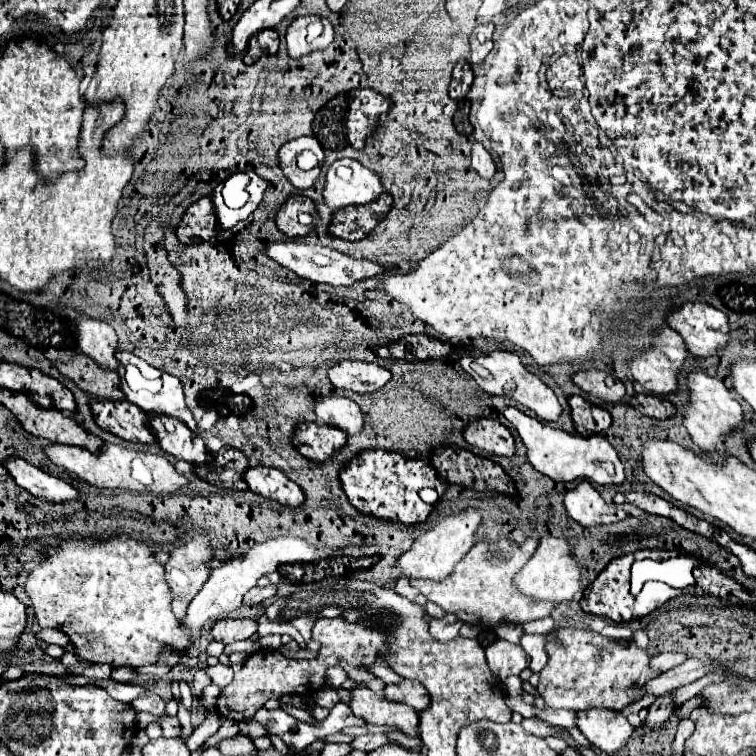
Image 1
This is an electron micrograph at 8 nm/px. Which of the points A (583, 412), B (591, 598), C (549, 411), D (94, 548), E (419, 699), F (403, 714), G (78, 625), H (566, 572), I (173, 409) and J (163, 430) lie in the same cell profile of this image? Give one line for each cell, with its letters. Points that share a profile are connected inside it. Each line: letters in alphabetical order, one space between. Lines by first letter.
A
B
C
D G
E
F
H
I
J

